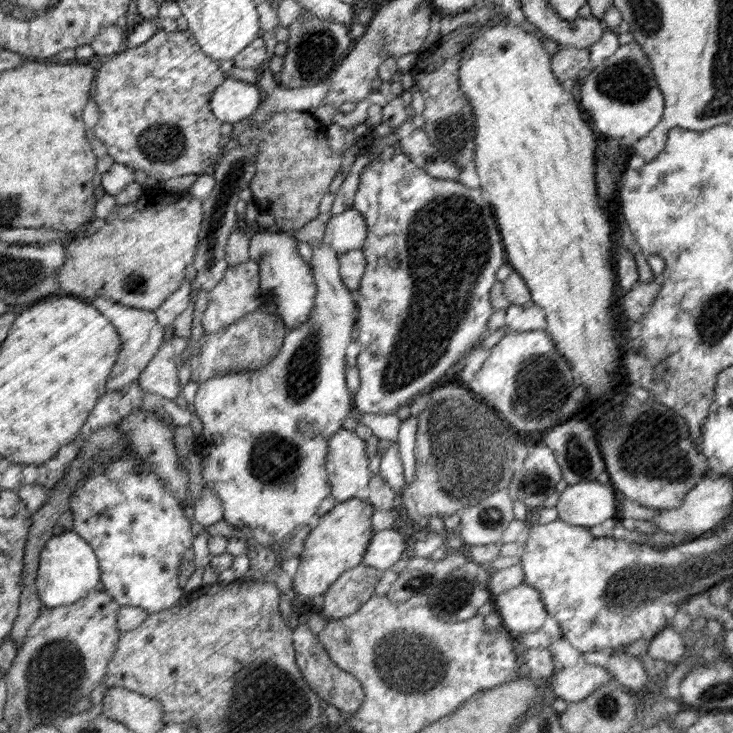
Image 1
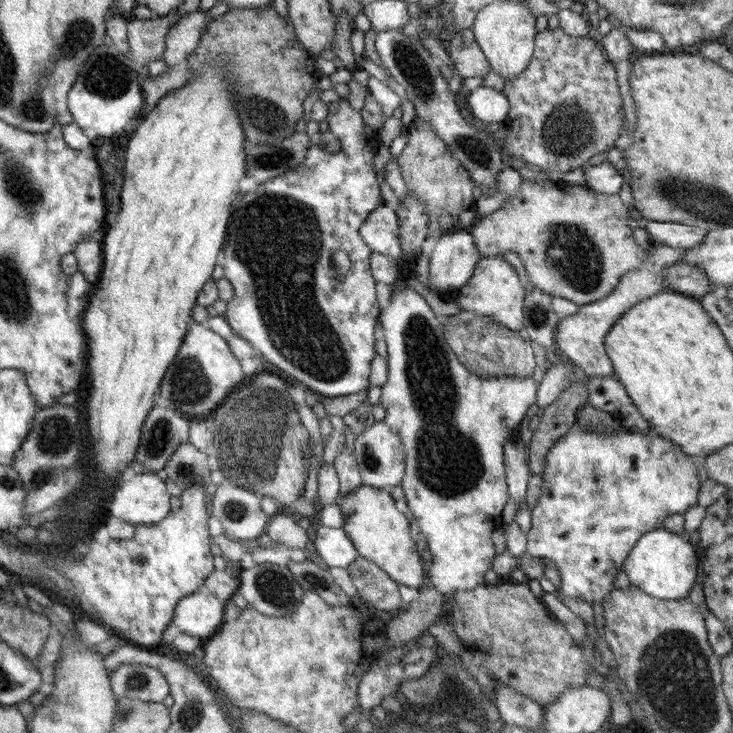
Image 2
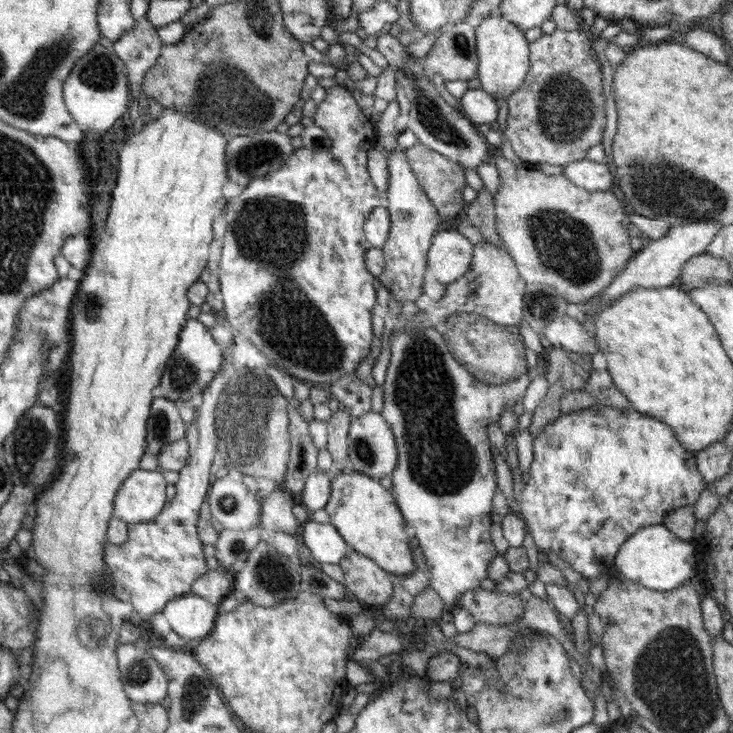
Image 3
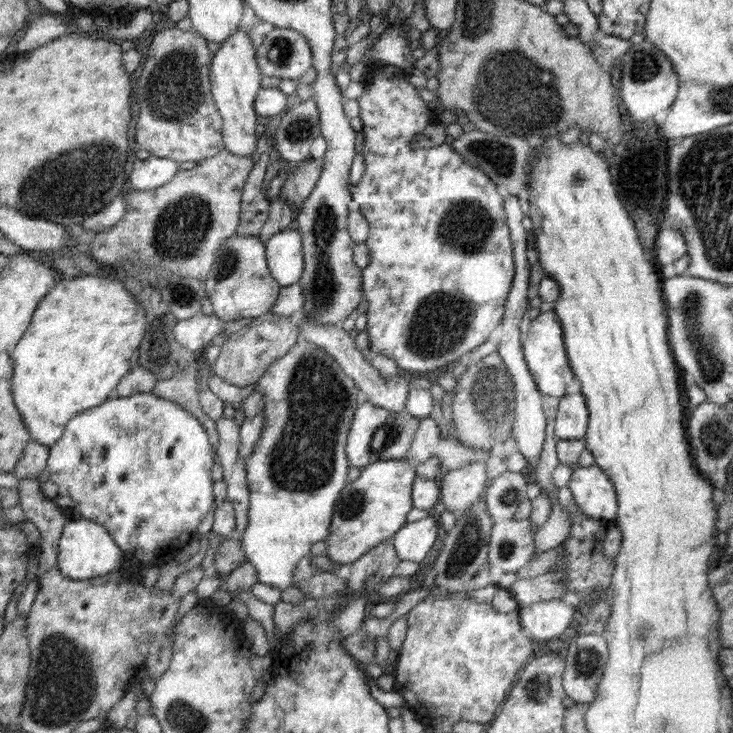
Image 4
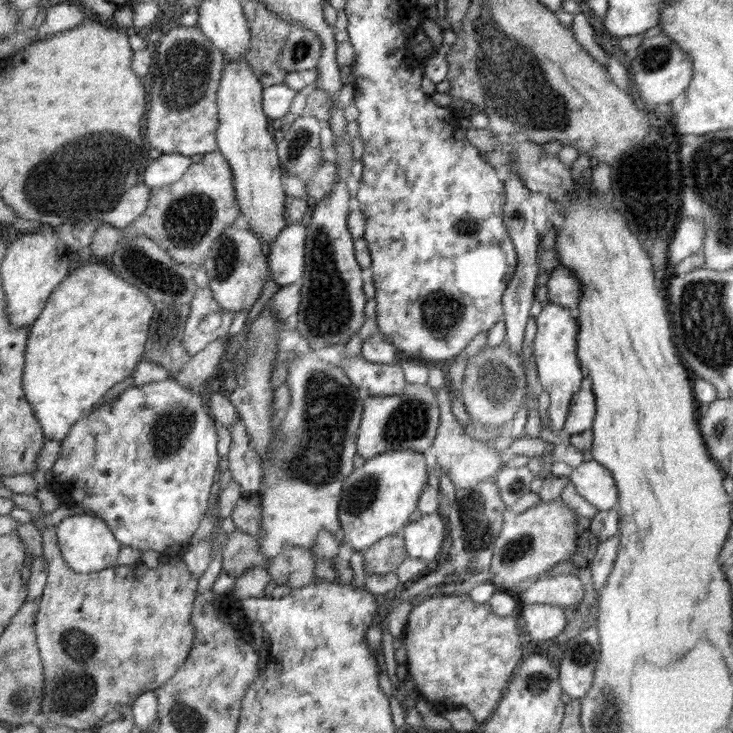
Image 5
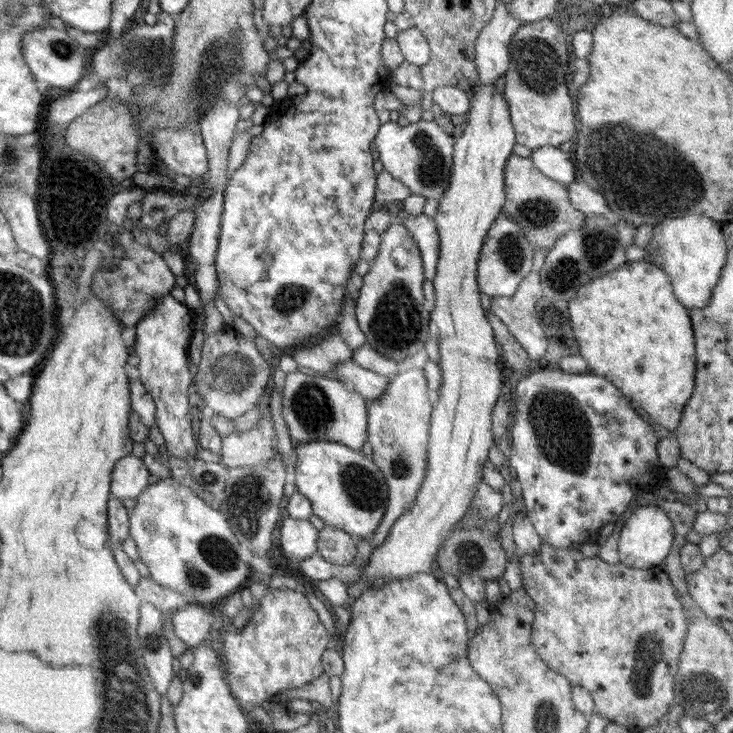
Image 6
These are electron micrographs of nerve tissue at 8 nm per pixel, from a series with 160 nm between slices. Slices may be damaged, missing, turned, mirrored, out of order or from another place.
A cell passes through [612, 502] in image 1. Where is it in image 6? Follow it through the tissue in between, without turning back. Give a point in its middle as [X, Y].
[130, 478]

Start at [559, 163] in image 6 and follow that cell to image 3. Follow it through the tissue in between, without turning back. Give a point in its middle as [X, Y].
[590, 176]

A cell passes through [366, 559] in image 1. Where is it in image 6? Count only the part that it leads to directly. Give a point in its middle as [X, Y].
[298, 537]

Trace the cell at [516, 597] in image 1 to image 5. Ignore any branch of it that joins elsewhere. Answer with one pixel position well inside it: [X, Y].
[546, 622]

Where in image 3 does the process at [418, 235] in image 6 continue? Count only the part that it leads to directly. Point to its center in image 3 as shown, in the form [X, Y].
[449, 258]

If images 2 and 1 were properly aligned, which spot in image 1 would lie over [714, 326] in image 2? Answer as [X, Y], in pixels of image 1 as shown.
[18, 326]

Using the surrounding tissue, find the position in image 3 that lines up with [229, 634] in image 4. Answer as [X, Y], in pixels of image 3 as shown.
[503, 634]

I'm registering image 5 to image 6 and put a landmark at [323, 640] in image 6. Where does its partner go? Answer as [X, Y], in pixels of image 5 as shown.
[409, 640]

